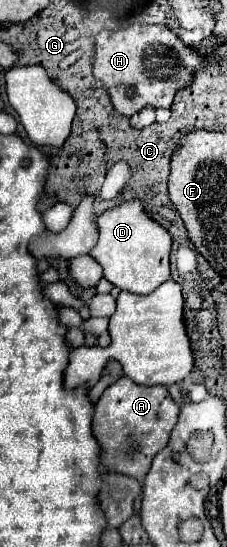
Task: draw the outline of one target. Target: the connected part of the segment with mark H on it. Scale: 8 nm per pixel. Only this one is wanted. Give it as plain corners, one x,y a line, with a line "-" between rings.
133,24
117,32
99,32
95,42
93,76
109,88
115,110
133,116
143,106
171,108
175,94
193,84
197,72
209,64
209,58
207,52
187,46
167,26

